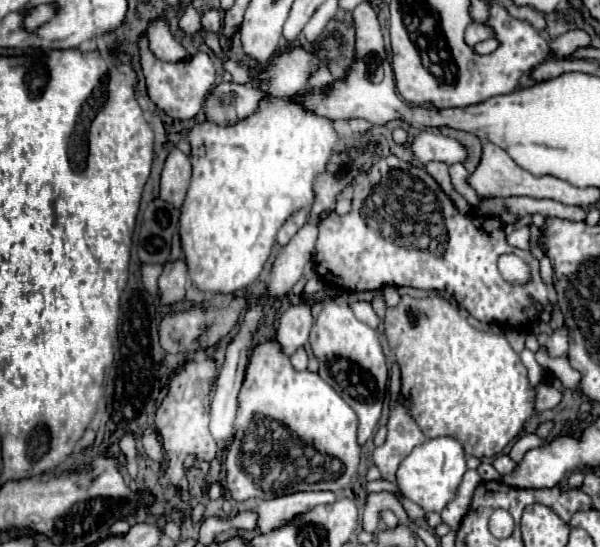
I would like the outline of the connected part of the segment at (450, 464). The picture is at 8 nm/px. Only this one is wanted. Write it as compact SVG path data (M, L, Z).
M438 438L438 440L426 440L414 452L400 464L398 468L398 488L400 492L422 506L426 512L442 512L448 502L456 498L458 486L462 482L462 476L466 474L468 454L464 452L464 446L456 438Z

